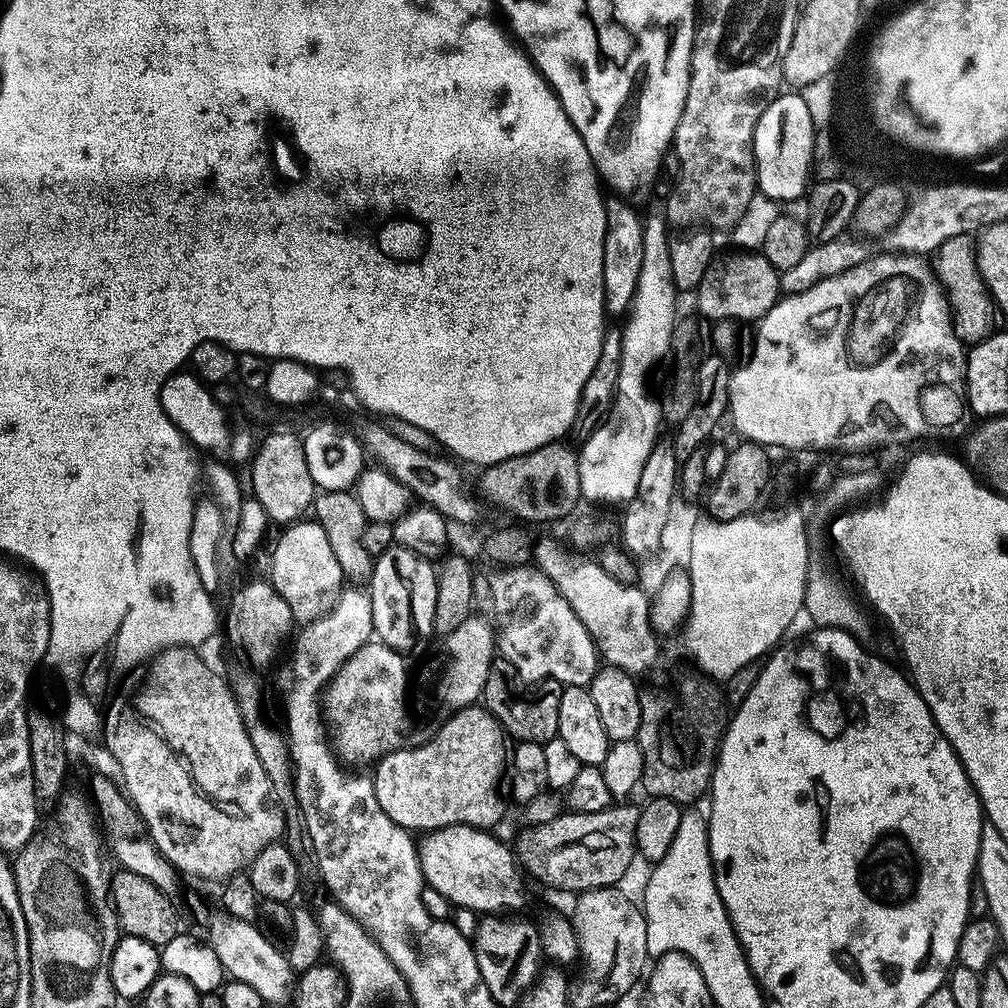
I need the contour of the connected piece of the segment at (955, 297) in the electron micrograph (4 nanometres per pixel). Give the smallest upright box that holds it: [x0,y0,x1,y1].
[930,235,994,346]

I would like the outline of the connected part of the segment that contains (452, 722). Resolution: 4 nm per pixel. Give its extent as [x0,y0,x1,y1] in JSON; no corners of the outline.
[372,706,510,834]

